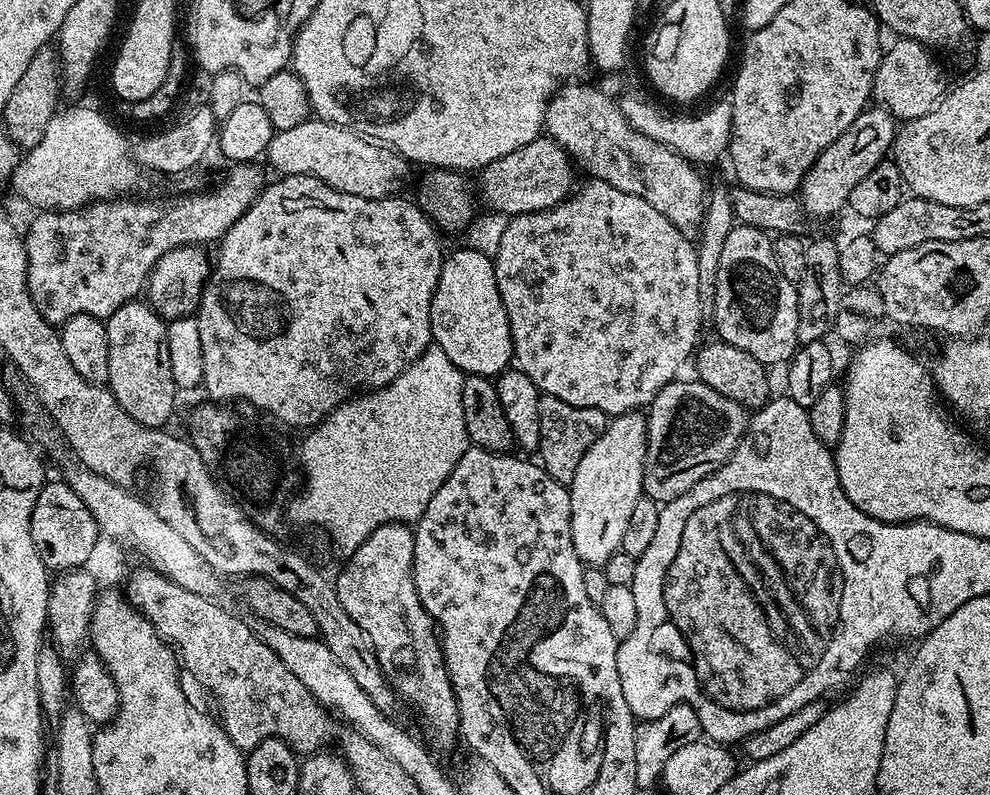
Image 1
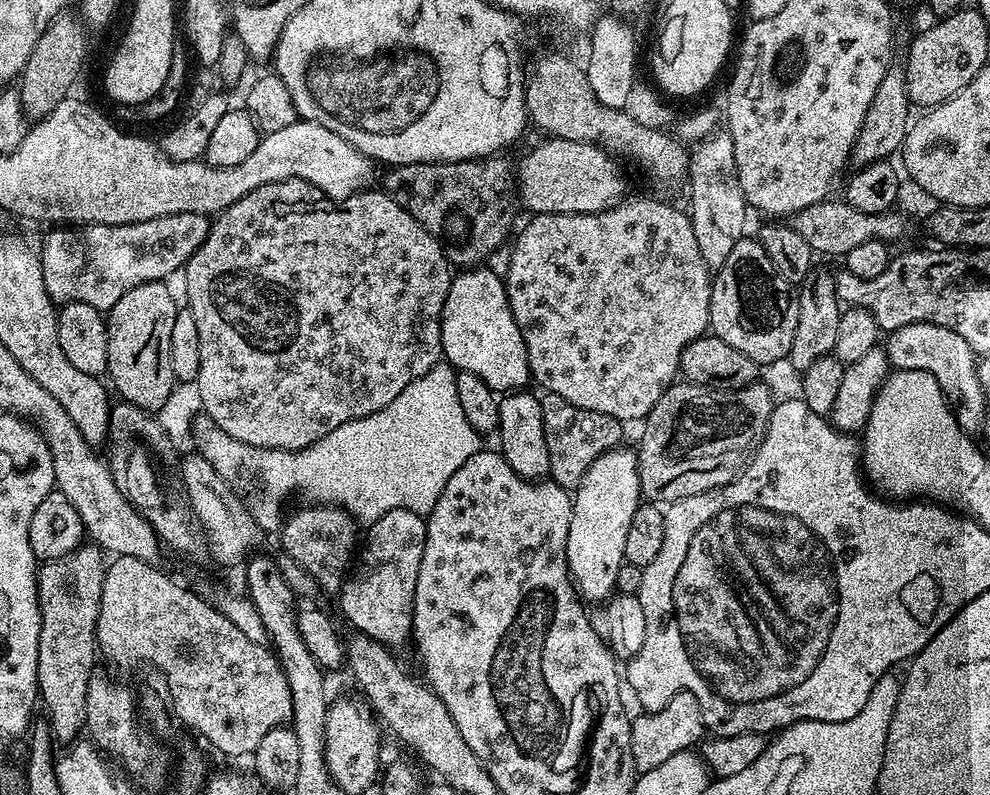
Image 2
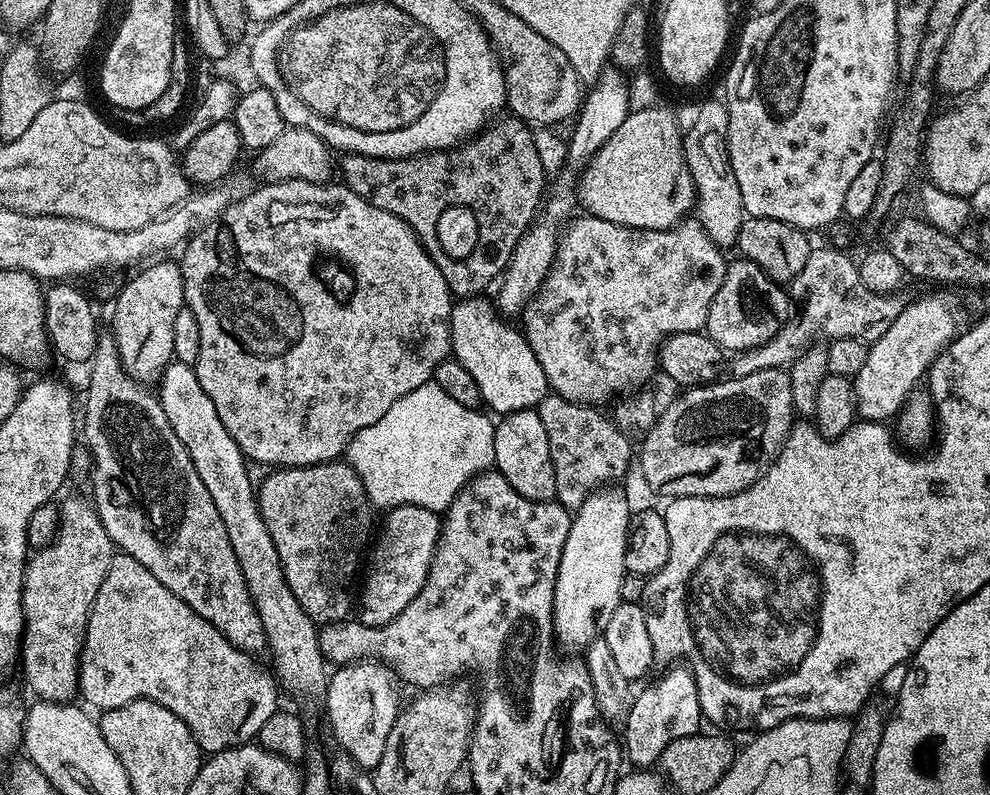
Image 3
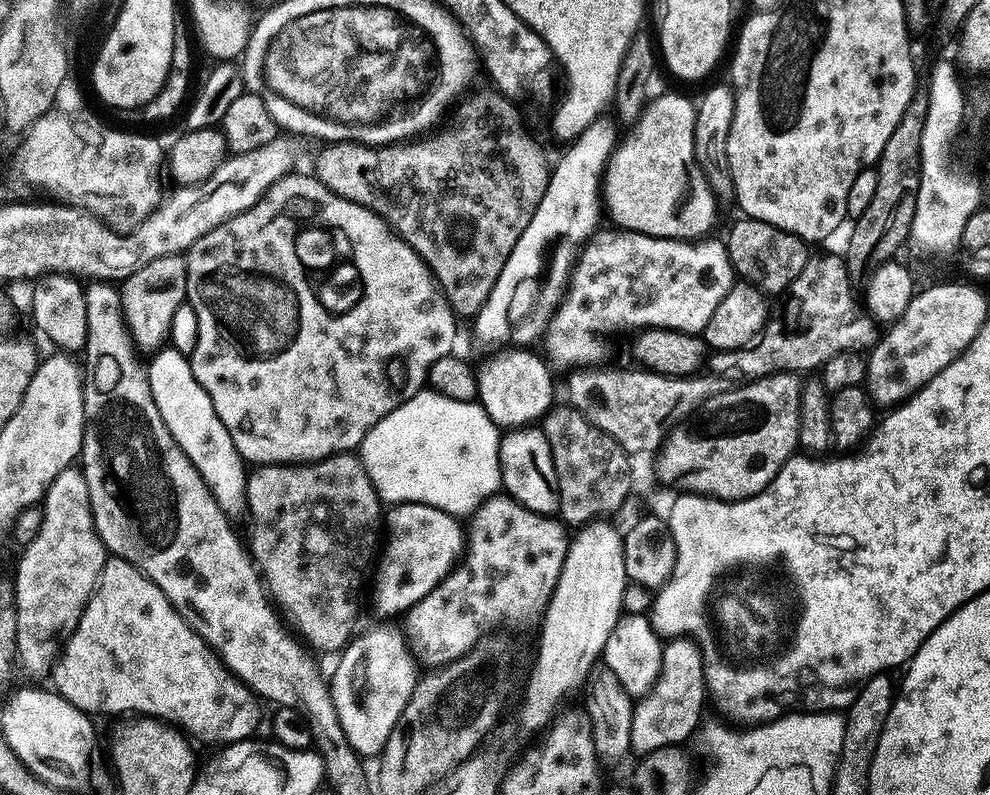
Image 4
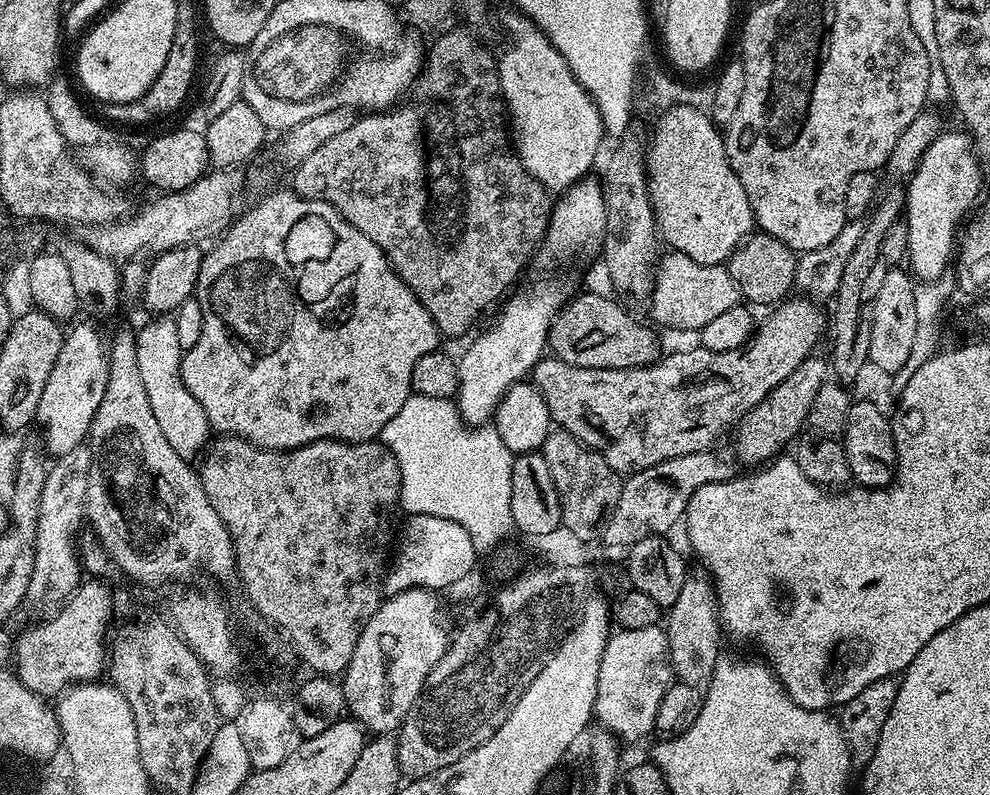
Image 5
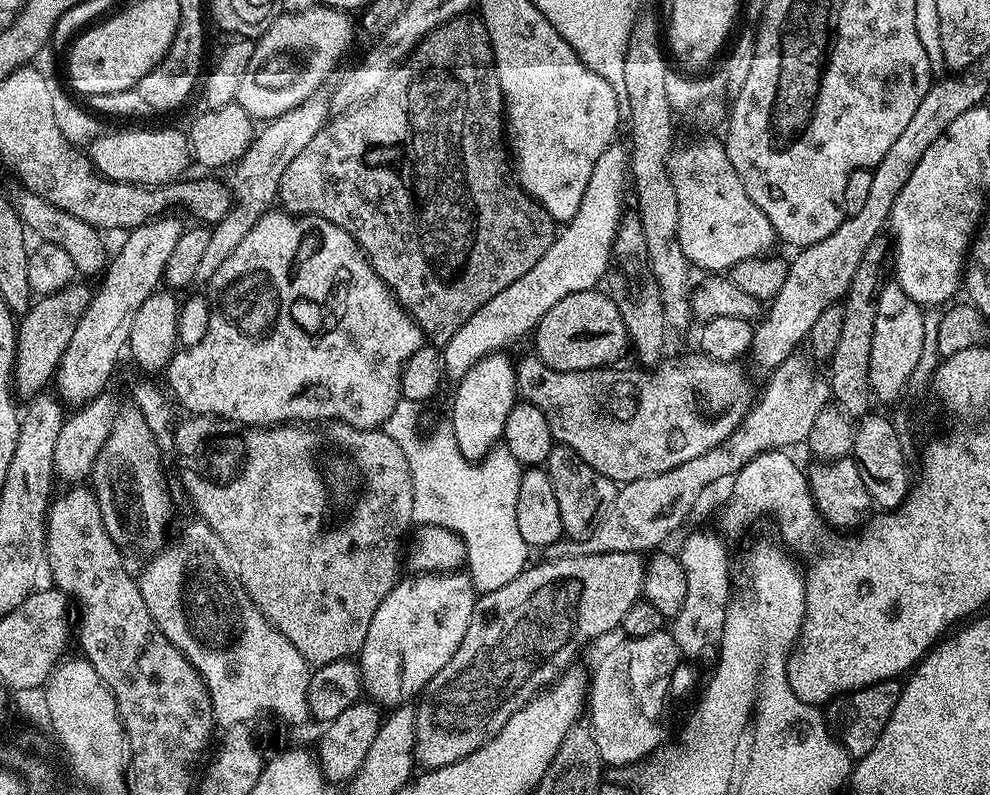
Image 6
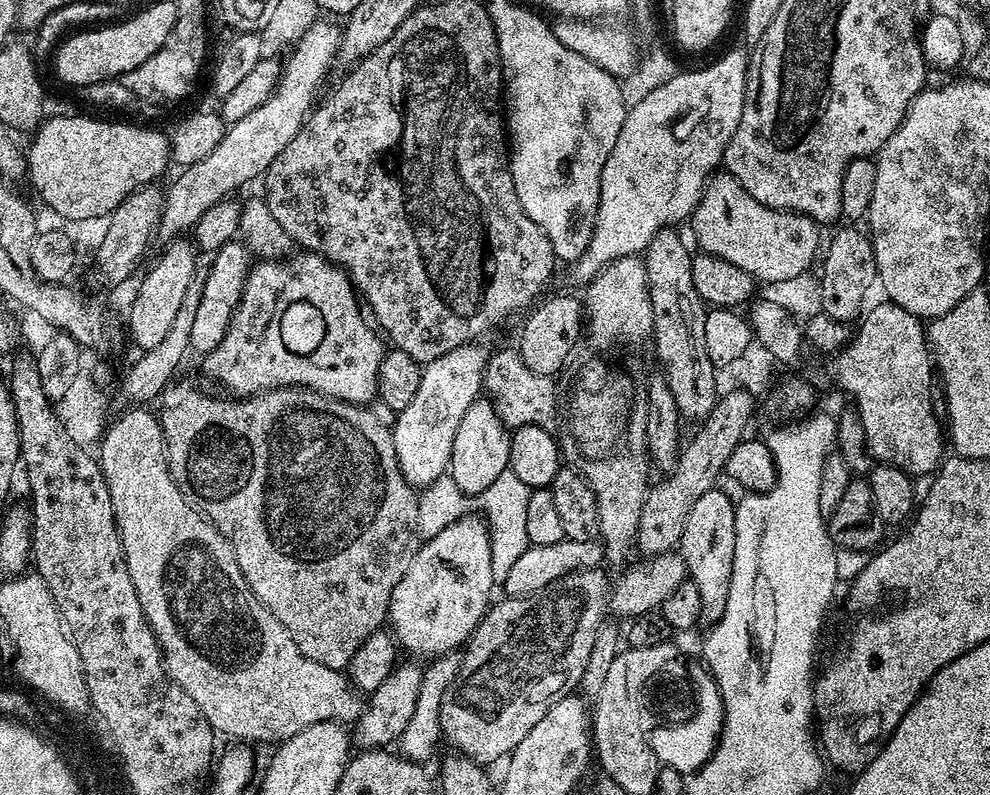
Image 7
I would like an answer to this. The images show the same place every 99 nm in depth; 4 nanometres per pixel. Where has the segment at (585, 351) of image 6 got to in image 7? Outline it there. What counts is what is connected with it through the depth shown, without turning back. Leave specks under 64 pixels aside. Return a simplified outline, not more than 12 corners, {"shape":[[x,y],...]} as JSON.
{"shape":[[544,298],[518,343],[534,374],[555,377],[586,328],[583,303]]}

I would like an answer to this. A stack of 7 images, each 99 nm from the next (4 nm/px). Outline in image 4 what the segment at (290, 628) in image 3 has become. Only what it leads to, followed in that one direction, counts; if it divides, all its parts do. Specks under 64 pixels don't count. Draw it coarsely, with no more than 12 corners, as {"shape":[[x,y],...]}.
{"shape":[[191,359],[146,364],[166,430],[229,518],[248,505],[246,462]]}

